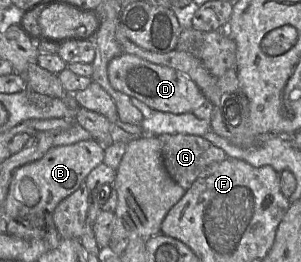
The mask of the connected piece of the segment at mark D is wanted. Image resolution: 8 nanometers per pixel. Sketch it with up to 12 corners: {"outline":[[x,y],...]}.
{"outline":[[122,53],[116,90],[150,108],[193,112],[207,100],[188,75]]}

